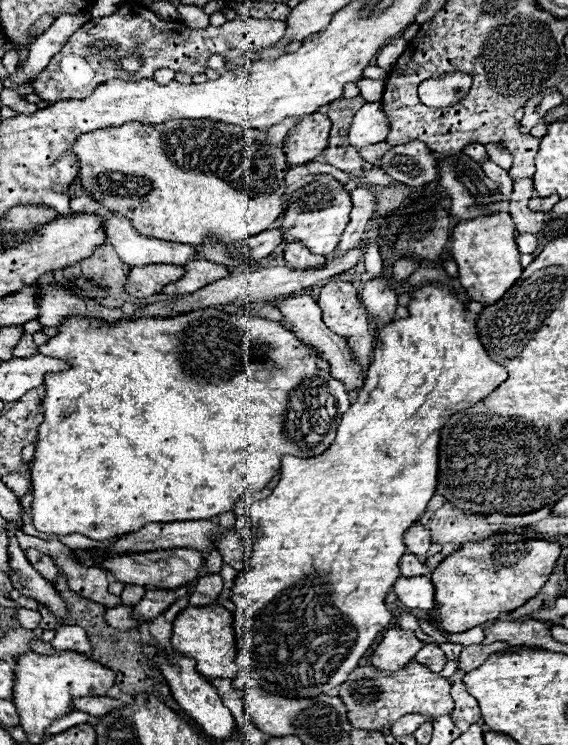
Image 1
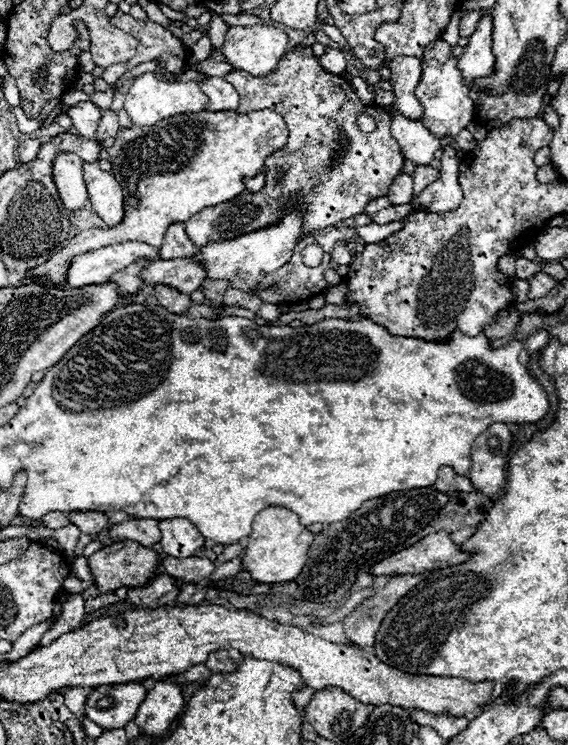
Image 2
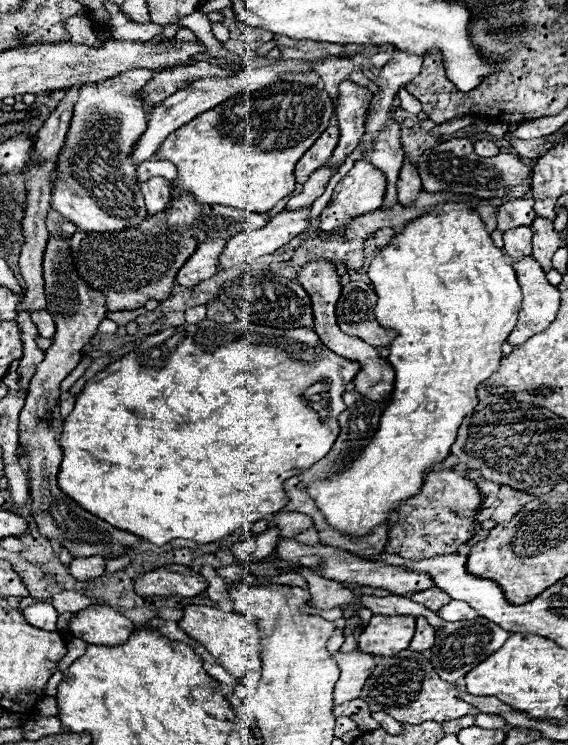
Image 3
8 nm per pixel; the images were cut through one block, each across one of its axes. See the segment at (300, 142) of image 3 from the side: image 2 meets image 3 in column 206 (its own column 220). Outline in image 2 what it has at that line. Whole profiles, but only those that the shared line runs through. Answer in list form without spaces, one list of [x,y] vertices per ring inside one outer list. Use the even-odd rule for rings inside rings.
[[[200,110],[200,114],[178,114],[176,118],[166,118],[164,122],[158,122],[156,126],[146,126],[146,128],[124,128],[116,142],[106,148],[112,160],[112,174],[120,182],[124,190],[124,222],[120,226],[112,228],[88,228],[74,236],[66,248],[62,248],[56,256],[52,256],[48,262],[36,266],[32,270],[34,276],[46,274],[42,282],[54,282],[58,288],[64,286],[64,274],[68,270],[68,264],[72,256],[88,250],[98,250],[104,246],[112,244],[122,244],[128,240],[138,240],[146,242],[150,246],[160,248],[162,238],[168,230],[170,224],[174,222],[186,222],[194,214],[198,214],[204,208],[218,206],[222,202],[228,202],[236,196],[240,196],[246,186],[244,178],[252,178],[264,170],[264,160],[274,154],[276,150],[284,148],[288,142],[288,130],[286,122],[280,114],[274,110],[252,110],[246,114],[238,114],[232,110],[222,110],[222,112],[210,112],[210,110]]]

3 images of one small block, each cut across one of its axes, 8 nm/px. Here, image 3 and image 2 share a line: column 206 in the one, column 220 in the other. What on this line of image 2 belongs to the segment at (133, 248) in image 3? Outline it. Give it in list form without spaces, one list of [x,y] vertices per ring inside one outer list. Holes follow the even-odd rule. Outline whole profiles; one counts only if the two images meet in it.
[[[310,48],[284,54],[280,66],[264,78],[252,78],[240,70],[230,72],[226,78],[240,94],[238,112],[272,108],[286,120],[288,144],[266,158],[266,186],[260,192],[244,192],[232,202],[202,210],[184,222],[186,234],[196,246],[202,248],[216,240],[232,240],[278,222],[290,196],[292,200],[300,200],[308,210],[302,224],[304,238],[312,230],[322,230],[362,214],[372,198],[388,194],[396,174],[402,172],[404,158],[398,142],[390,134],[390,114],[382,106],[362,104],[342,76],[328,74],[320,68]],[[360,112],[376,120],[374,132],[362,132],[356,126],[356,116]],[[340,130],[348,134],[346,148],[340,144]],[[334,152],[339,152],[342,159],[333,161]]]

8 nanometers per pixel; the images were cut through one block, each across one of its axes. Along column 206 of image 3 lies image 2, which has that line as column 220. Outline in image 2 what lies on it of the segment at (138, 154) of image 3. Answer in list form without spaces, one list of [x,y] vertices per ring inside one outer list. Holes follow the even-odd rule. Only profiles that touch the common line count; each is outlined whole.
[[[210,76],[202,82],[202,90],[208,94],[208,110],[236,110],[238,108],[238,102],[240,102],[240,96],[236,92],[236,88],[226,82],[224,78],[216,78],[216,76]]]

